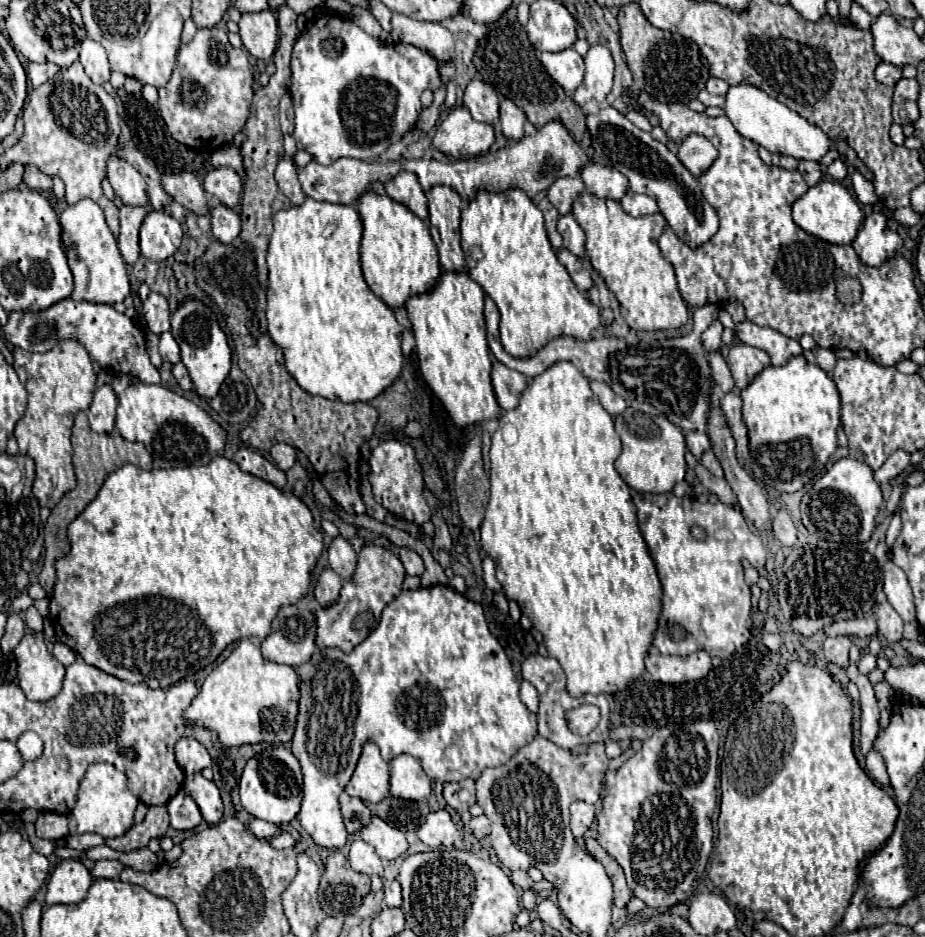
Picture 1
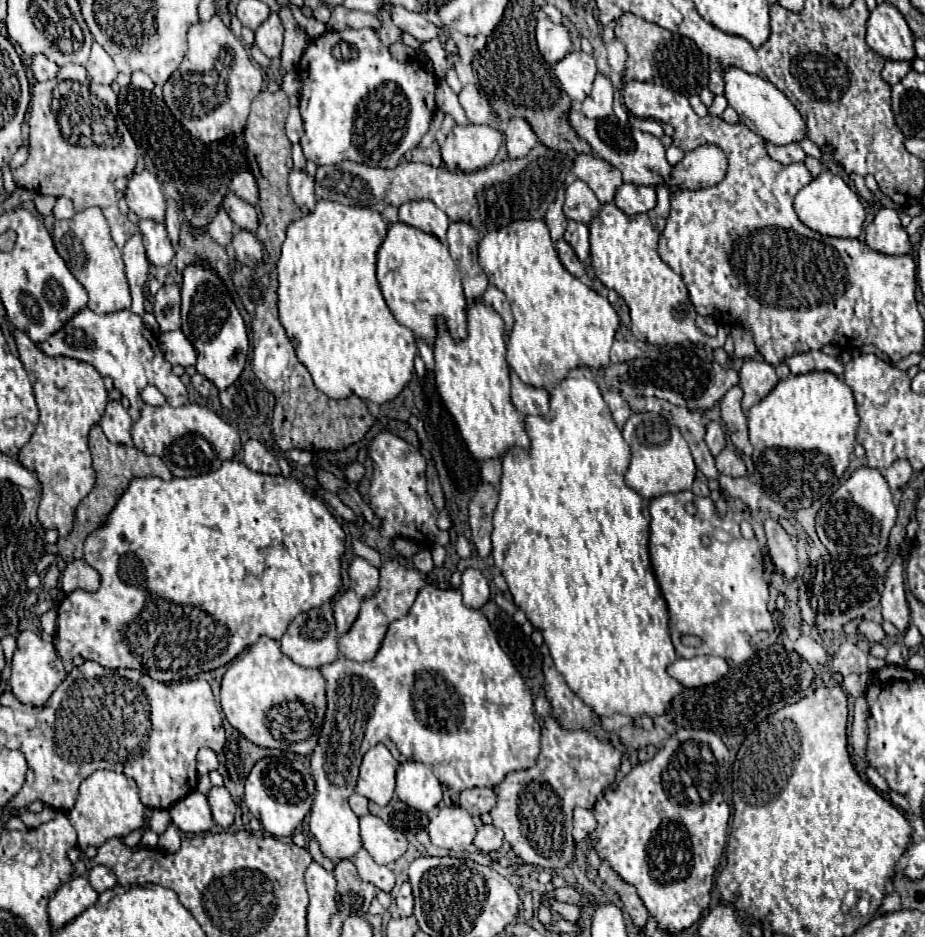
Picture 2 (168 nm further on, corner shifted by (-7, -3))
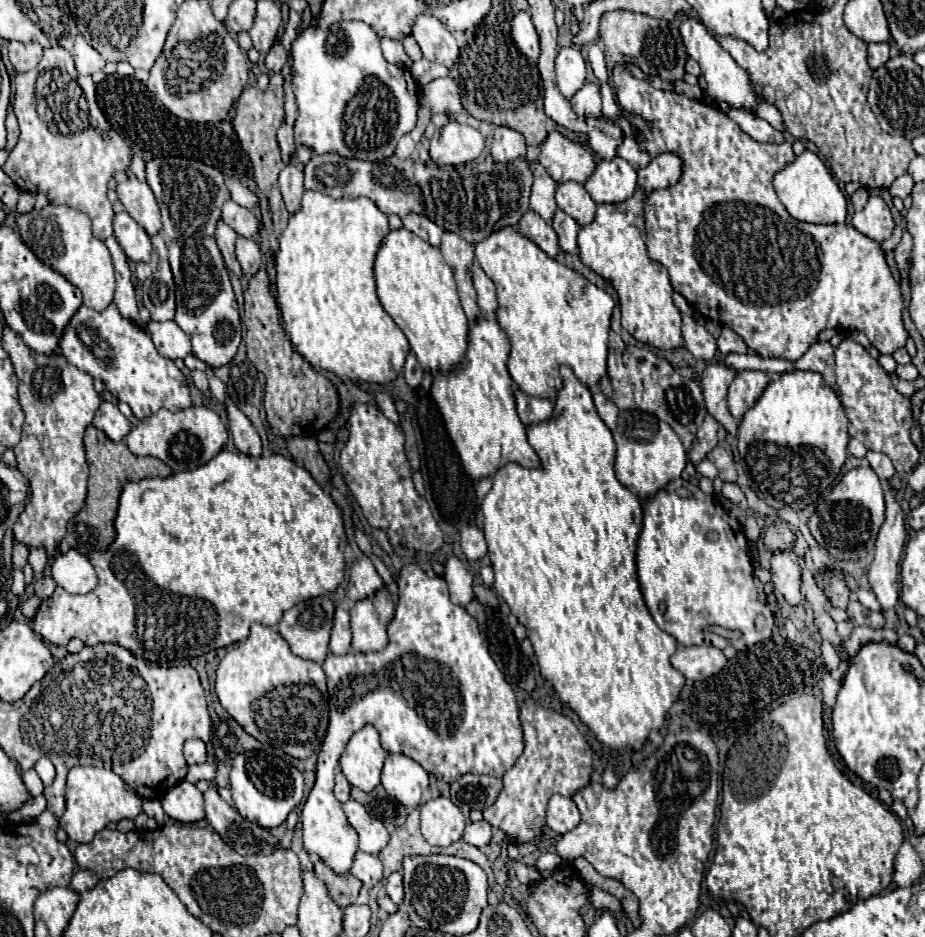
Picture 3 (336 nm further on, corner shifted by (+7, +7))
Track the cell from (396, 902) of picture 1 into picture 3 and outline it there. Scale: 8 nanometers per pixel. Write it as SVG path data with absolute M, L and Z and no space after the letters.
M393 872L387 882L385 882L385 892L389 894L389 898L395 902L395 904L401 904L403 902L403 876L399 872Z

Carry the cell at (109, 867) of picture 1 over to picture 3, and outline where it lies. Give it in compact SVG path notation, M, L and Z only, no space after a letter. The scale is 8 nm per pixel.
M77 870L77 872L73 874L69 886L71 886L75 892L81 894L81 892L93 888L97 882L99 882L99 876L97 876L93 870Z

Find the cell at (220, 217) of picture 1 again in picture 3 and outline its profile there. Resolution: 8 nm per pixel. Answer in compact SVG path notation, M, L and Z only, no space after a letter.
M239 236L237 244L235 244L235 254L237 254L237 260L241 264L241 270L243 270L245 278L251 278L261 268L263 256L261 256L261 250L259 250L255 240Z

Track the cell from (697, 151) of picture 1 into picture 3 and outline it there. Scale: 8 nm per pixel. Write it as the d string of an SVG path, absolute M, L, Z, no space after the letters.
M663 152L653 158L653 162L639 170L637 184L645 188L645 192L653 192L655 188L667 188L681 178L681 158L673 152Z

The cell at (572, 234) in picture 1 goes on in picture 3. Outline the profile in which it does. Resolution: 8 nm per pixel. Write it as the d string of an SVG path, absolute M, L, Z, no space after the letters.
M557 210L557 212L555 212L553 230L555 230L557 236L559 236L559 246L561 246L563 252L575 252L579 228L581 228L581 226L579 226L569 214L565 214L563 210Z

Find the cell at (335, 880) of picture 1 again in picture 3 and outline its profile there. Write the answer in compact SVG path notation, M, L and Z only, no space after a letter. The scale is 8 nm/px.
M323 860L315 862L315 874L325 882L325 886L329 890L329 896L333 898L333 902L339 908L345 908L345 906L349 906L357 900L361 882L353 874L349 874L349 872L337 874Z

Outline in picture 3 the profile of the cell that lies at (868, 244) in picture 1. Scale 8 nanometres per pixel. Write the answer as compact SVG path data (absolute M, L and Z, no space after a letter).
M869 196L863 210L855 212L851 218L851 224L865 236L869 236L875 242L883 242L891 238L893 234L893 216L889 212L889 206L879 196Z

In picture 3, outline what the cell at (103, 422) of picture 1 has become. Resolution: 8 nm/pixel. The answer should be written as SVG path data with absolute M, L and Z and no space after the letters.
M101 402L99 410L95 412L95 418L93 418L93 426L101 432L105 432L113 442L121 442L127 432L129 432L129 422L127 418L119 412L119 408L111 402Z

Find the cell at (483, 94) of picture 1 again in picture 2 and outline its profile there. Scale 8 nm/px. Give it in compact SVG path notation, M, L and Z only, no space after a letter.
M467 84L459 92L459 104L473 124L487 124L489 120L497 120L495 114L491 114L491 106L487 106L487 98L479 94L475 84Z

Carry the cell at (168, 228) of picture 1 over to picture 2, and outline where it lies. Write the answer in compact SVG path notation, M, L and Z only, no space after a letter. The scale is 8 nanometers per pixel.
M139 220L137 230L143 238L143 246L145 246L145 254L149 264L153 266L165 266L171 262L175 250L169 242L165 224L159 222L151 222L151 220Z

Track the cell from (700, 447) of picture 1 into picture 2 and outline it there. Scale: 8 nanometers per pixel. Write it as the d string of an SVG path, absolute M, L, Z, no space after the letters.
M709 422L707 424L705 442L707 442L707 446L709 446L713 456L717 456L725 448L725 432L723 432L721 424L717 424L717 422Z

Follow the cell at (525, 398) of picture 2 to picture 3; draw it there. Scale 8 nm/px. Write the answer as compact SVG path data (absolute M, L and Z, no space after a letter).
M515 388L515 404L517 414L525 426L531 422L543 422L553 414L553 402L549 398L529 396L519 388Z

